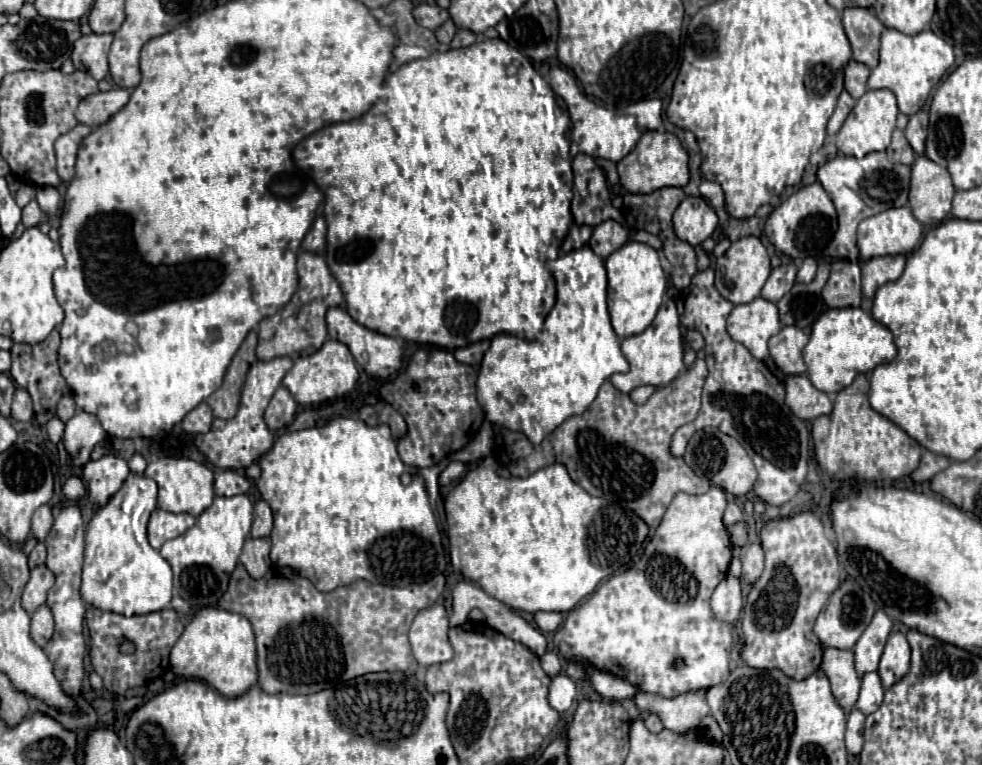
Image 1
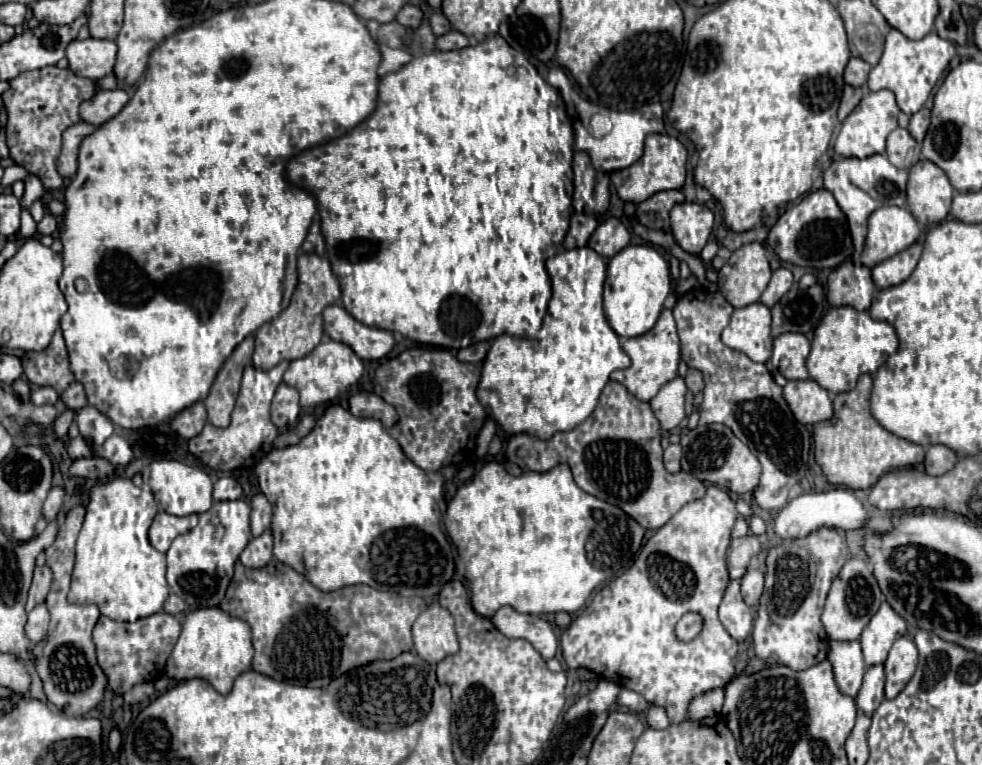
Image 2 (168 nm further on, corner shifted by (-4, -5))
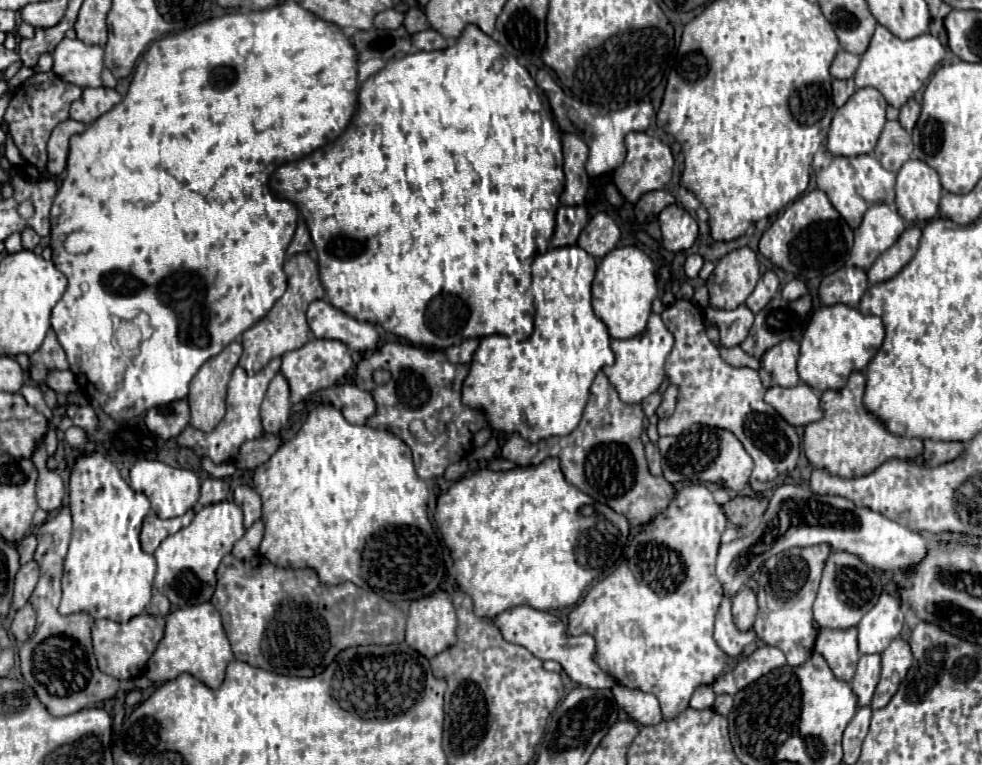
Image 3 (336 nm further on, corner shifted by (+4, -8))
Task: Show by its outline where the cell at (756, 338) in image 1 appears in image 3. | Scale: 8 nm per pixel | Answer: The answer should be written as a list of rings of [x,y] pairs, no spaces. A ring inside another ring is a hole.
[[[739,305],[733,311],[723,311],[723,309],[705,309],[705,321],[715,323],[721,333],[721,347],[737,347],[745,337],[749,335],[749,329],[753,325],[753,311],[747,305]]]

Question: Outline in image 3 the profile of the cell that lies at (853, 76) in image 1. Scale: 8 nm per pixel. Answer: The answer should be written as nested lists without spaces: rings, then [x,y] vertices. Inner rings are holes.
[[[839,51],[833,65],[831,65],[831,77],[835,79],[851,79],[857,71],[857,65],[859,65],[859,57],[853,55],[853,53],[847,53],[847,51]]]

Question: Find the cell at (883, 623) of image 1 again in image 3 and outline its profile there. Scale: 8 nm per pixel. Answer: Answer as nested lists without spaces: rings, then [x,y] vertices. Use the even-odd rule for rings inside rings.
[[[883,593],[877,605],[859,621],[859,653],[881,653],[903,627],[903,611],[899,607],[899,599]]]

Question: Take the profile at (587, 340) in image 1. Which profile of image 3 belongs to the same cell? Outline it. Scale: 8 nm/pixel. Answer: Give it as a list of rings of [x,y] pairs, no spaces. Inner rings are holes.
[[[575,245],[549,249],[547,253],[537,255],[531,265],[534,305],[537,309],[533,335],[520,343],[505,335],[489,335],[481,339],[481,345],[471,361],[469,375],[463,381],[463,403],[471,409],[483,409],[493,429],[519,433],[529,443],[537,443],[551,435],[569,435],[579,425],[595,375],[605,365],[615,363],[607,327],[591,309],[591,281],[595,277],[595,267],[595,259]]]

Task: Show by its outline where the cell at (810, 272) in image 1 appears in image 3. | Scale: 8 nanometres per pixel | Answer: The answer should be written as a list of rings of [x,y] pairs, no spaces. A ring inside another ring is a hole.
[[[793,279],[783,287],[783,299],[787,299],[787,301],[795,301],[795,299],[803,297],[805,293],[807,293],[807,287],[801,279]]]

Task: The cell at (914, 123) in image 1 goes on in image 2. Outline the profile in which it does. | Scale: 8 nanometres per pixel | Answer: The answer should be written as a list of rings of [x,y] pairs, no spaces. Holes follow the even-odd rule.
[[[921,108],[921,110],[915,112],[915,114],[911,116],[911,120],[909,120],[907,130],[909,130],[909,134],[913,134],[913,138],[915,138],[917,142],[923,142],[923,138],[925,138],[925,130],[929,128],[929,116],[931,116],[931,112],[929,112],[927,108]]]

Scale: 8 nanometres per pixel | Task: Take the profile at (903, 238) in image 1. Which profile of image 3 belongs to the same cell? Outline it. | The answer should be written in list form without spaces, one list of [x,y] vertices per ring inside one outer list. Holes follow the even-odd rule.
[[[879,203],[867,209],[859,229],[855,231],[855,243],[850,249],[846,266],[869,269],[873,261],[885,253],[905,231],[905,223],[897,211]]]

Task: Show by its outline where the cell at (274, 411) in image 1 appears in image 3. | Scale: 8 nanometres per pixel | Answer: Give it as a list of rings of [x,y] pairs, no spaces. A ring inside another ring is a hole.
[[[277,373],[273,377],[273,381],[269,383],[269,389],[265,393],[265,401],[261,405],[263,429],[267,433],[279,433],[287,425],[289,413],[291,413],[289,385],[287,385],[285,377],[281,373]]]

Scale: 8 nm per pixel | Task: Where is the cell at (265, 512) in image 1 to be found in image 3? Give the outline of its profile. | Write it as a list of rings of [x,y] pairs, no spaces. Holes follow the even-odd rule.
[[[247,485],[235,489],[235,503],[245,513],[245,529],[249,529],[255,521],[261,519],[261,497]]]

